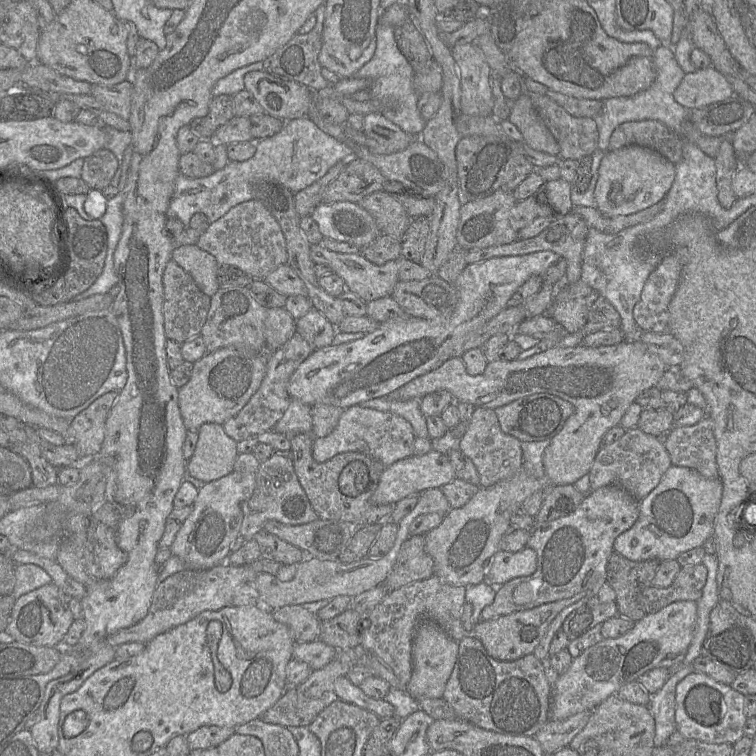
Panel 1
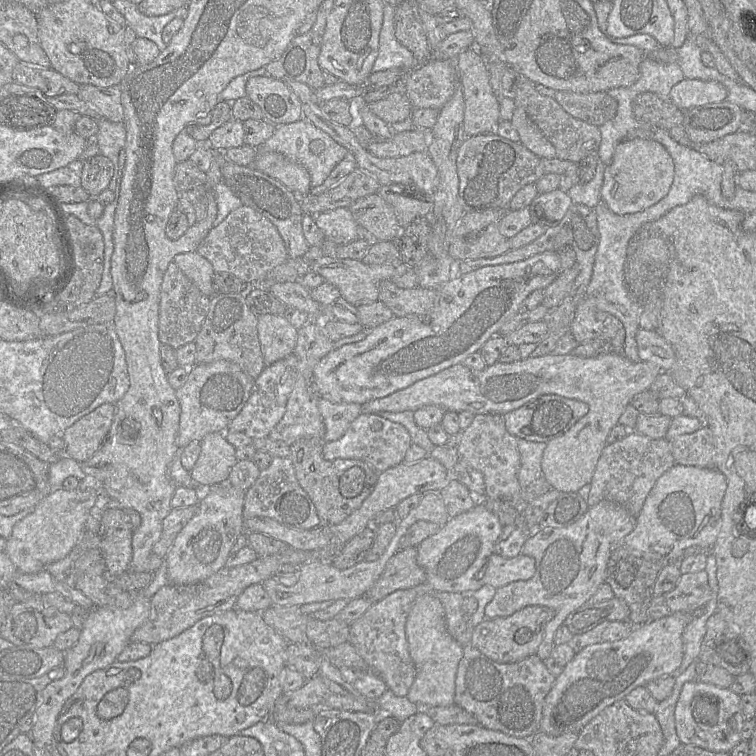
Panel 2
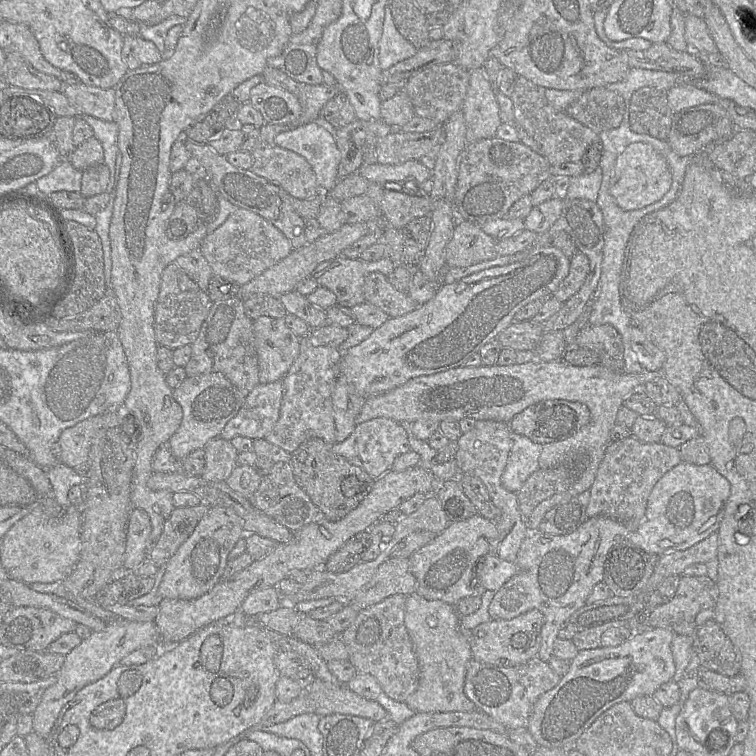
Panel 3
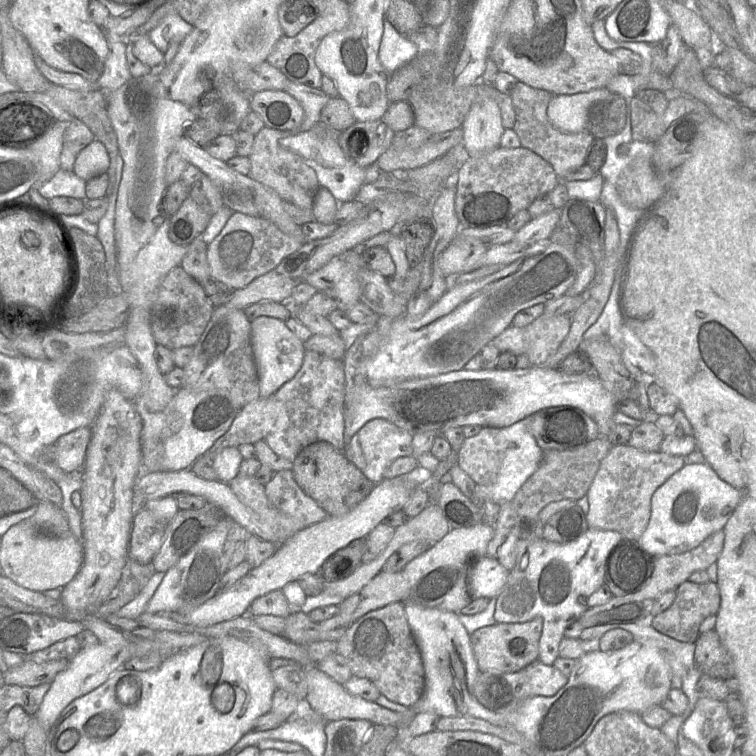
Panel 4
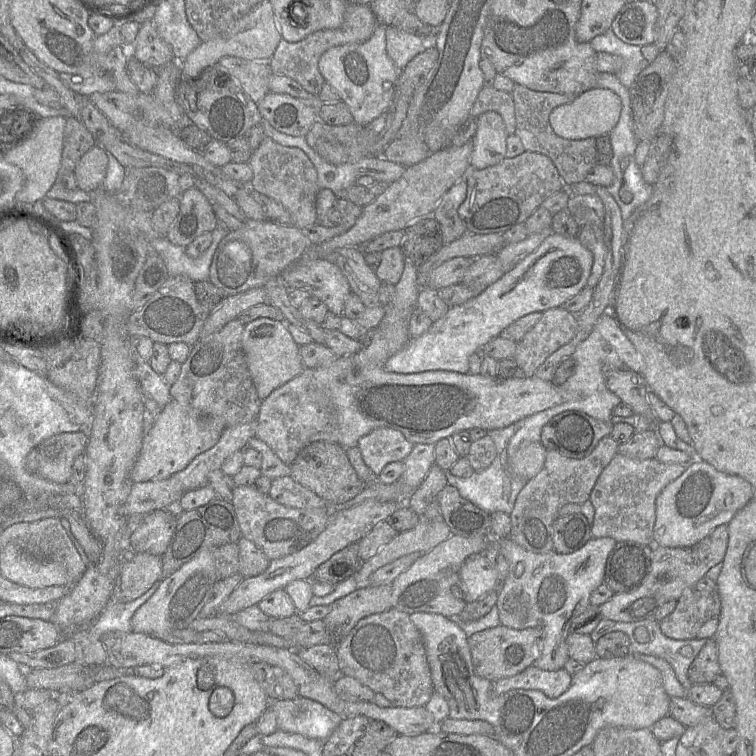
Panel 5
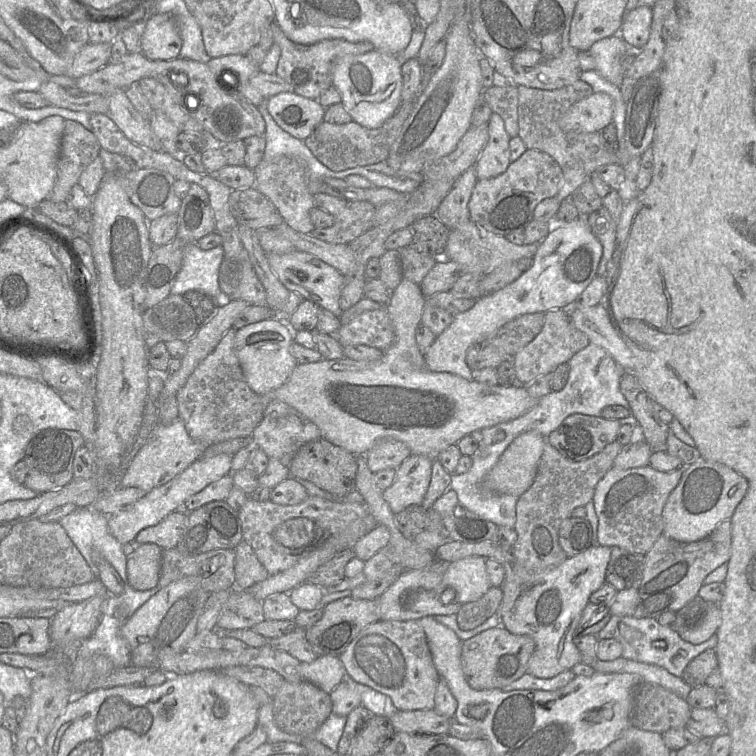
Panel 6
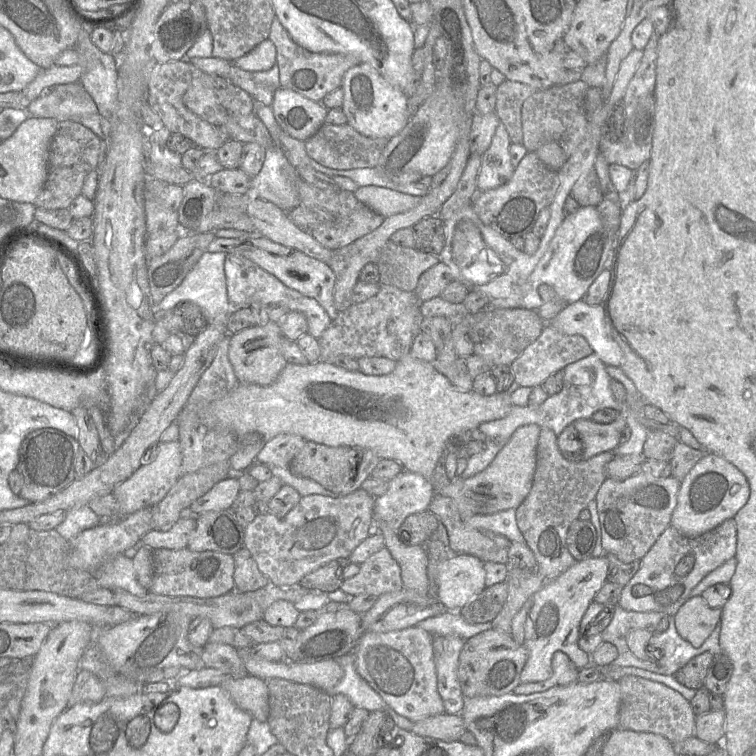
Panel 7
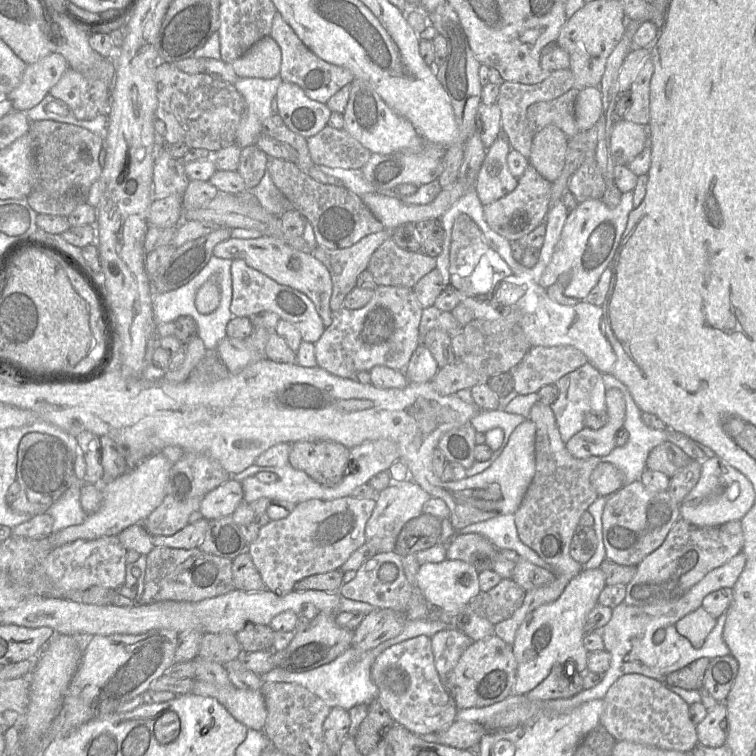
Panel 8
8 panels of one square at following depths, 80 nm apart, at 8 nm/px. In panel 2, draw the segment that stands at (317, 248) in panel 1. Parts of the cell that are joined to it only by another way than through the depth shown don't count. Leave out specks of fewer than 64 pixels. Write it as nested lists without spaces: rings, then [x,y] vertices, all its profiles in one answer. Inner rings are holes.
[[[326,255],[318,258],[311,270],[336,286],[342,298],[358,307],[379,299],[380,282],[390,280],[395,268],[396,262],[368,265],[362,260]]]

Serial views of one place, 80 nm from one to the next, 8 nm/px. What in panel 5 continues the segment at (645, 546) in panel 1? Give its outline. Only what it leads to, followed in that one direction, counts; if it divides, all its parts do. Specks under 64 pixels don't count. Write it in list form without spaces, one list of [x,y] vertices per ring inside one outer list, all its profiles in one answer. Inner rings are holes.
[[[693,460],[656,498],[653,544],[663,547],[695,545],[719,525],[728,524],[752,495],[752,485],[744,478],[720,472],[703,460]]]

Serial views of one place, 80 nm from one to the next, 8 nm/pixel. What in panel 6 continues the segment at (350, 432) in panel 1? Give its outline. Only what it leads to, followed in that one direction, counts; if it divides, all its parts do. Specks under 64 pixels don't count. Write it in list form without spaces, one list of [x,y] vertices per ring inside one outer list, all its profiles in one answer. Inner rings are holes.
[[[391,439],[379,440],[365,455],[371,472],[397,469],[411,454],[410,449],[404,443]]]

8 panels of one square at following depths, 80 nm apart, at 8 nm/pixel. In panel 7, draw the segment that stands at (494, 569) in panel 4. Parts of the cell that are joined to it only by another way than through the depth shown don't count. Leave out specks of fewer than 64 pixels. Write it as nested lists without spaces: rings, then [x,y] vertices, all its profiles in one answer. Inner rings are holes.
[[[451,554],[439,567],[435,597],[445,611],[457,612],[485,589],[484,563],[467,554]]]

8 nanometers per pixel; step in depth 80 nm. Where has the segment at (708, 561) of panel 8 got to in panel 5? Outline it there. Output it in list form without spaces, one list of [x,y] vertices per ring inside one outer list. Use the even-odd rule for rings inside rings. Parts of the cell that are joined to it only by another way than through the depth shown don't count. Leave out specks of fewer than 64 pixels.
[[[728,525],[716,527],[709,535],[690,547],[663,547],[652,545],[651,567],[642,584],[631,592],[614,593],[599,606],[602,619],[616,622],[636,622],[654,618],[657,609],[664,603],[677,601],[683,591],[694,587],[707,571],[720,564],[728,543]]]

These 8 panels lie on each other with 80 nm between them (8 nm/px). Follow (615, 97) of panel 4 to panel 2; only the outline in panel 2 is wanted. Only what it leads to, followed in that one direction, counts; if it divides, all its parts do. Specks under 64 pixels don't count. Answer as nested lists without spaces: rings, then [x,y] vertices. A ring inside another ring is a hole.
[[[557,91],[554,99],[571,116],[600,127],[612,120],[618,108],[618,102],[607,91],[574,93]]]

